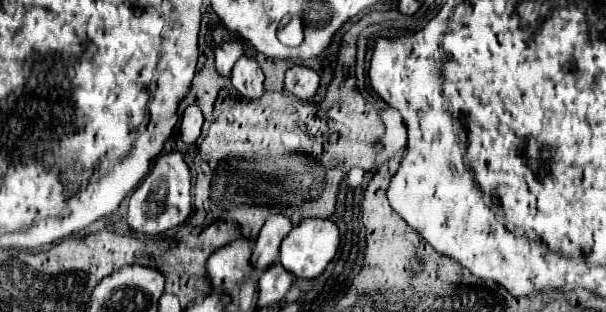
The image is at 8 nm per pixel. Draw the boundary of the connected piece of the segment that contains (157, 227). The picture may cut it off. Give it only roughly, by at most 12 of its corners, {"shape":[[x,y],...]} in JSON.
{"shape":[[156,159],[128,201],[128,227],[162,235],[190,215],[190,167]]}

